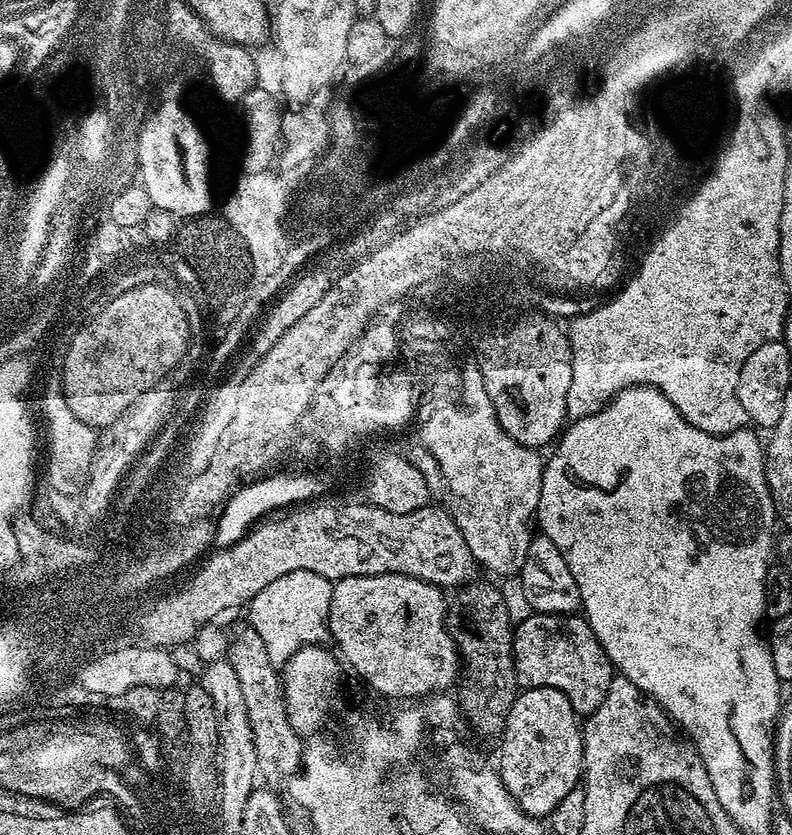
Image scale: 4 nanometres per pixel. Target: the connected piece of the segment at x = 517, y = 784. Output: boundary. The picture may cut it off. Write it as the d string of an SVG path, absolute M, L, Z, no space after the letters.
M553 688L523 689L510 706L500 742L500 777L528 816L547 818L554 806L581 783L584 771L582 720L574 706L570 706L566 694Z

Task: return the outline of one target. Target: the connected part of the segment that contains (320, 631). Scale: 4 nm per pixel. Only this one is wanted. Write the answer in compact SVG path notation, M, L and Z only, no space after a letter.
M295 572L278 578L278 582L270 582L266 590L251 600L246 608L247 623L266 644L270 662L283 666L298 649L320 646L325 643L324 639L329 639L328 611L332 586L333 581L322 578L322 574Z

